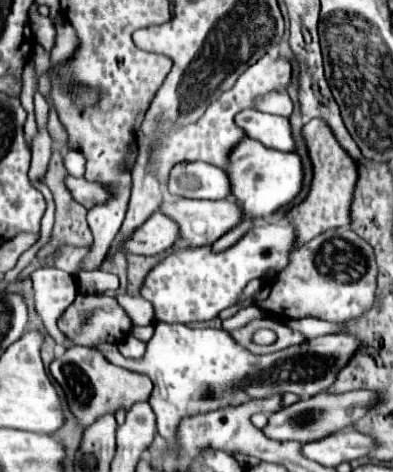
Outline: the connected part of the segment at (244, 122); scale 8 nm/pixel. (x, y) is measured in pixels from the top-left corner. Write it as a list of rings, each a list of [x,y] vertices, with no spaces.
[[[241,110],[235,116],[235,124],[253,140],[261,142],[267,148],[293,152],[295,142],[291,136],[289,120],[283,116],[263,114],[257,110]]]

